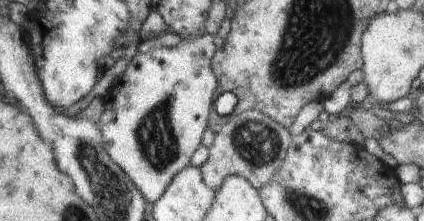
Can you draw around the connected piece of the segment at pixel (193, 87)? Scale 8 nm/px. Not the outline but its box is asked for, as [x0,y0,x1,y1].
[96,34,219,203]

